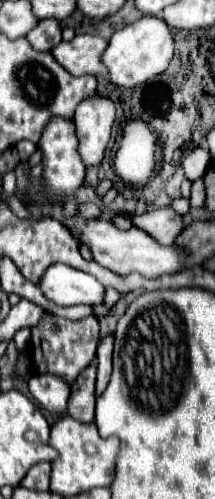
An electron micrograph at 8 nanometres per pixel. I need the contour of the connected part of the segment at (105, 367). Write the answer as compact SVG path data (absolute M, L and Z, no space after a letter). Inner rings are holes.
M106 334L100 336L100 344L98 344L98 380L96 380L96 394L100 396L104 392L104 388L108 386L110 380L110 372L112 372L112 344L114 344L114 336Z

